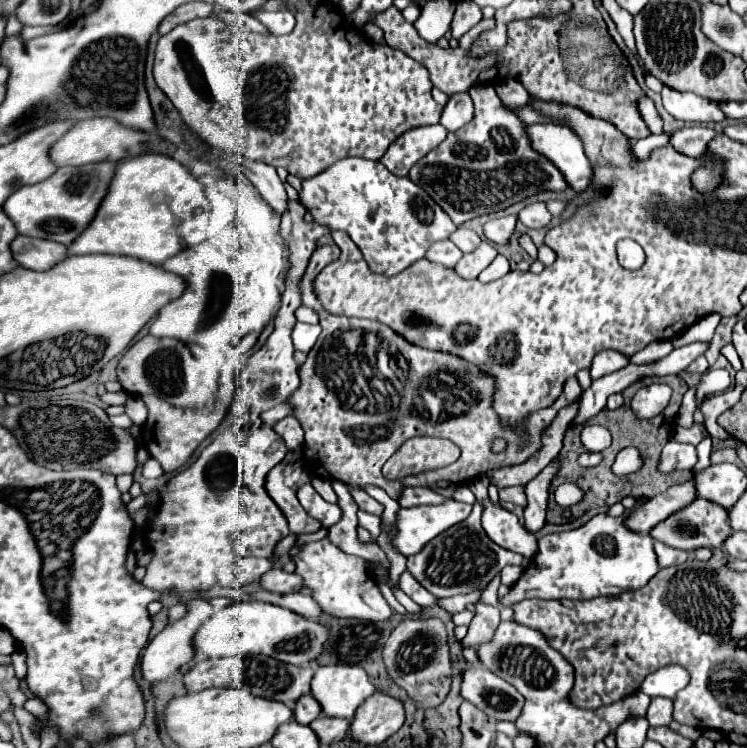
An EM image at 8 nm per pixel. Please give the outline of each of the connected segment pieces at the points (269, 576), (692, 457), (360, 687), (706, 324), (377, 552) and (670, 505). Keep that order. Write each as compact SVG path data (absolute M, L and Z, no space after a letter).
M272 568L268 570L262 580L260 580L264 590L270 592L278 592L278 594L290 594L290 592L300 592L302 590L302 578L296 574L288 574L280 568Z
M668 440L668 444L660 452L658 470L692 470L696 464L696 446L678 444L676 440Z
M334 664L320 666L312 678L312 694L320 700L322 712L334 718L352 718L356 708L376 692L368 674L360 666Z
M718 312L706 314L706 316L702 316L692 328L688 328L688 332L684 332L684 334L678 336L678 338L674 338L672 344L674 344L676 348L680 348L680 346L684 346L684 344L690 344L692 340L712 340L714 330L716 330L716 326L720 324L720 320L722 320L722 316L720 316Z
M334 479L331 480L331 485L338 497L340 508L344 510L344 516L342 516L342 520L338 524L328 528L327 536L330 538L330 542L336 544L344 552L364 556L364 560L368 560L368 562L372 562L372 560L386 562L386 554L380 550L378 544L362 544L362 542L358 542L358 536L356 536L356 526L358 526L356 512L358 512L358 506L356 506L352 494L348 492L347 486L343 482Z
M694 478L688 480L686 484L672 486L672 488L668 488L668 492L658 494L656 498L648 500L642 508L638 508L626 520L626 524L634 532L646 532L648 534L656 524L660 524L662 520L666 520L674 512L688 506L692 500L696 500L696 482L694 482Z

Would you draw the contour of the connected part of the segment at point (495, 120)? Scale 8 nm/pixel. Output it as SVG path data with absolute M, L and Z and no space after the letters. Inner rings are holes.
M477 84L468 93L476 110L472 122L464 126L464 132L450 132L438 148L428 152L428 156L412 168L410 174L412 182L426 190L456 226L476 216L500 212L528 196L562 192L568 188L564 174L532 148L526 126L502 104L494 86Z

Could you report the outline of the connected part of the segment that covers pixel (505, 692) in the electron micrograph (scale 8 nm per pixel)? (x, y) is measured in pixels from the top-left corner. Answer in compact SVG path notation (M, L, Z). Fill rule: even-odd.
M486 668L464 670L462 696L496 720L516 722L524 706L524 696Z

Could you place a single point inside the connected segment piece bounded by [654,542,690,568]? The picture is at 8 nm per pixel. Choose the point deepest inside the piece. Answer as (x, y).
(668, 556)

